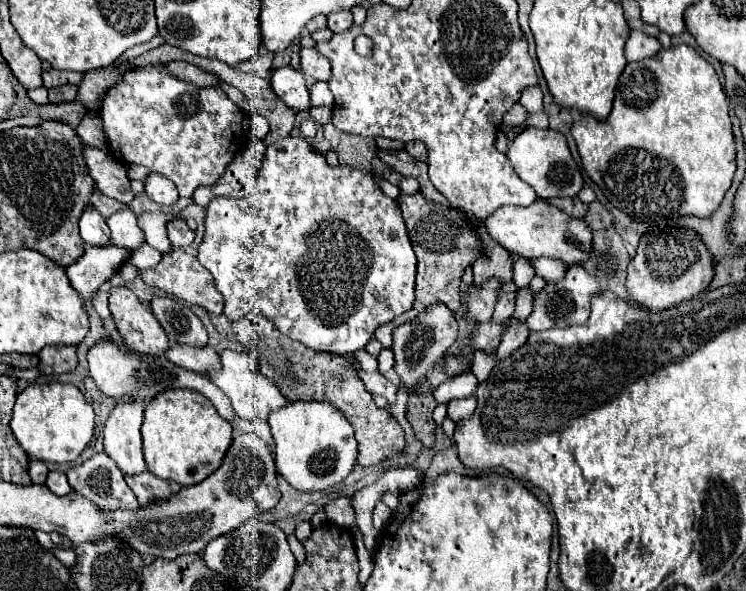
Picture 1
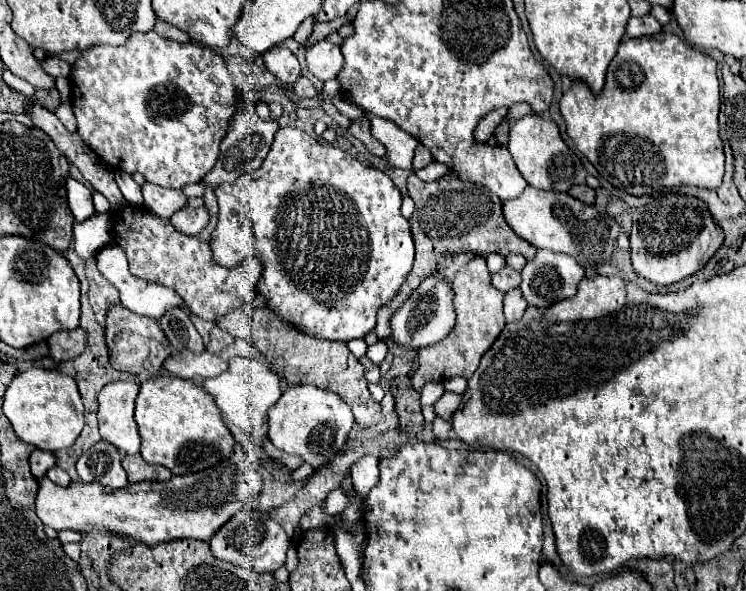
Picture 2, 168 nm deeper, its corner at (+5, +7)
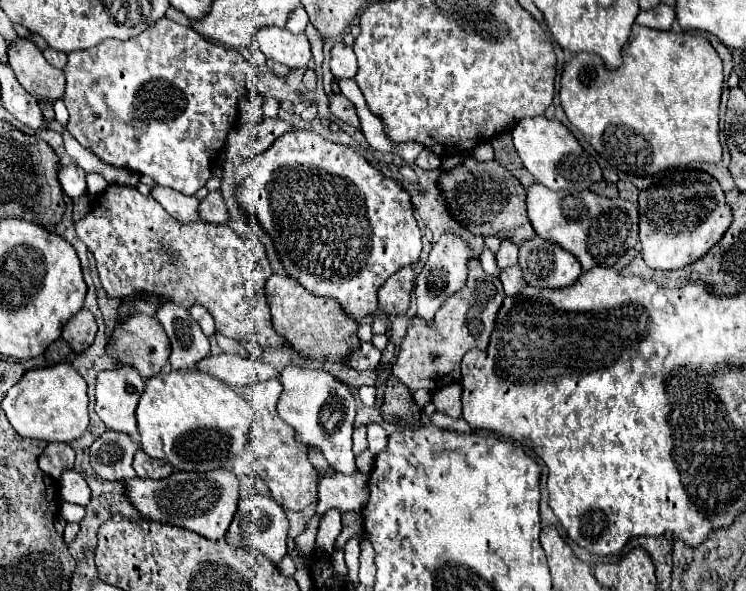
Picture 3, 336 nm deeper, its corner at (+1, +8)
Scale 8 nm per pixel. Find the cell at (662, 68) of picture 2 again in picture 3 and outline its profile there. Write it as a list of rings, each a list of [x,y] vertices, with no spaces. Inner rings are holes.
[[[633,24],[631,30],[631,40],[623,48],[623,66],[609,70],[603,66],[603,60],[595,54],[573,54],[573,58],[565,64],[563,74],[561,74],[561,90],[559,90],[559,100],[561,106],[569,118],[569,122],[583,132],[587,142],[617,170],[633,176],[649,176],[657,174],[669,168],[687,168],[691,162],[719,162],[721,158],[721,144],[719,144],[719,98],[721,98],[721,88],[723,88],[723,68],[721,68],[721,58],[711,46],[711,42],[701,36],[701,34],[691,34],[691,32],[661,32],[661,30],[651,30],[647,26]]]

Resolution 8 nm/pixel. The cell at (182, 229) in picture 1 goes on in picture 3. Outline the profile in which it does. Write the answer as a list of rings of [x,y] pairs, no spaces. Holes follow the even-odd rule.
[[[221,190],[209,192],[207,198],[201,200],[199,214],[201,214],[201,220],[203,220],[203,222],[223,224],[223,222],[229,220],[229,210],[227,210],[227,206],[225,206],[225,200],[223,200]]]

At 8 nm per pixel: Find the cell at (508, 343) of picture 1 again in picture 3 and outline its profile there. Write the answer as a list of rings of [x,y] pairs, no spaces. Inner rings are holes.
[[[517,264],[499,272],[499,278],[501,278],[501,284],[505,288],[505,294],[509,294],[509,296],[517,296],[527,286],[527,282],[523,280],[523,272]]]

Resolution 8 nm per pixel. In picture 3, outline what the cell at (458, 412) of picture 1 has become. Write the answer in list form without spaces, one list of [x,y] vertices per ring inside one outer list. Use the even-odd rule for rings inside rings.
[[[449,384],[433,392],[431,402],[437,406],[439,412],[445,412],[453,418],[461,416],[461,384]]]

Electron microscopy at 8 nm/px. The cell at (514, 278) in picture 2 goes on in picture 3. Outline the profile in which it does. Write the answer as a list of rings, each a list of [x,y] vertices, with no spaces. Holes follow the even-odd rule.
[[[503,238],[503,240],[501,240],[501,246],[499,246],[499,250],[497,250],[495,256],[497,256],[497,266],[499,266],[499,270],[517,264],[517,244],[511,242],[509,238]]]

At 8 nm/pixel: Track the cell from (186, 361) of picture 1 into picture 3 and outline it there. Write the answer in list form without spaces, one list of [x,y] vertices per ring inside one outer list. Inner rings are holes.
[[[219,354],[219,356],[207,356],[197,364],[199,370],[223,380],[225,384],[233,388],[241,388],[255,382],[267,382],[271,378],[277,378],[277,368],[273,364],[243,358],[239,354]]]

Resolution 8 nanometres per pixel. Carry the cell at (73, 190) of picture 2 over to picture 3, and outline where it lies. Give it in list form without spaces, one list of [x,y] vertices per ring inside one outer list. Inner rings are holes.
[[[69,164],[69,166],[61,166],[59,172],[57,172],[57,178],[61,182],[61,188],[65,190],[65,194],[69,198],[79,198],[87,192],[87,186],[85,186],[85,172],[83,168],[75,166],[75,164]]]

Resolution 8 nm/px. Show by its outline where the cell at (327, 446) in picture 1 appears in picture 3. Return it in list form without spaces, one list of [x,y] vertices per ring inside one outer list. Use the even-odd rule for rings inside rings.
[[[299,366],[283,368],[279,380],[283,384],[283,392],[277,402],[279,418],[295,428],[301,442],[317,446],[335,470],[343,474],[355,474],[357,466],[351,452],[355,398],[351,394],[351,388],[325,370],[311,370]]]

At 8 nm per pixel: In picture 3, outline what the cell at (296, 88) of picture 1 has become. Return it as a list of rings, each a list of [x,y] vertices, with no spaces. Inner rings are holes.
[[[263,26],[263,30],[255,34],[255,42],[267,58],[277,60],[291,70],[307,68],[307,62],[311,60],[311,44],[305,32],[291,34],[287,28]]]

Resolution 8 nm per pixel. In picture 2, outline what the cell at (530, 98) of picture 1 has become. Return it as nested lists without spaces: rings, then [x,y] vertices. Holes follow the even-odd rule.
[[[515,103],[515,105],[509,107],[509,117],[507,117],[507,119],[517,121],[517,119],[529,115],[529,113],[533,113],[533,107],[531,107],[529,103]]]

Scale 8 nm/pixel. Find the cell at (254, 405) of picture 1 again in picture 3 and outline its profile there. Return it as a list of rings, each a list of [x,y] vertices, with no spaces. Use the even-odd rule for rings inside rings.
[[[271,378],[263,384],[237,388],[237,392],[249,402],[253,413],[253,422],[251,422],[249,440],[247,440],[245,450],[253,460],[255,472],[269,486],[275,502],[281,504],[283,508],[295,510],[295,512],[317,502],[317,486],[315,486],[317,470],[309,462],[311,446],[303,446],[303,442],[295,442],[295,430],[291,430],[291,426],[281,422],[281,418],[277,416],[277,410],[275,410],[275,404],[281,394],[281,382],[277,378]]]

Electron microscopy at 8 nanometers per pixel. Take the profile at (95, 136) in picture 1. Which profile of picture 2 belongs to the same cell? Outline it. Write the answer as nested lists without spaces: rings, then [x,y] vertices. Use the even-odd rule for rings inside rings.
[[[61,103],[55,111],[55,115],[59,117],[59,121],[69,129],[69,131],[77,131],[77,119],[75,119],[75,113],[71,109],[71,103]]]

